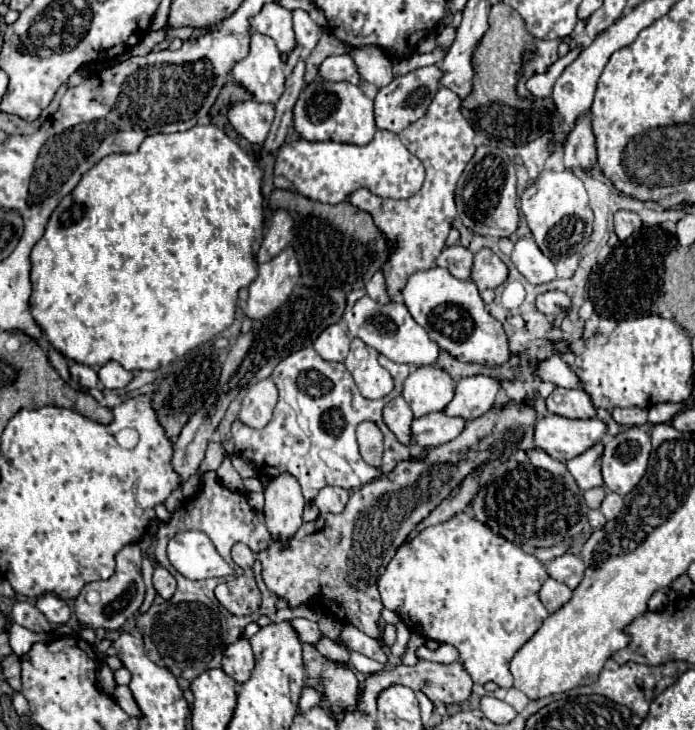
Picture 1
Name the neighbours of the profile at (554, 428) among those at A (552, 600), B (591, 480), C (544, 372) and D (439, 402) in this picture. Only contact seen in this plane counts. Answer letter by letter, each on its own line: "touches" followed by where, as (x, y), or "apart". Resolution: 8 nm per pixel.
A: apart
B: touches (584, 450)
C: apart
D: apart

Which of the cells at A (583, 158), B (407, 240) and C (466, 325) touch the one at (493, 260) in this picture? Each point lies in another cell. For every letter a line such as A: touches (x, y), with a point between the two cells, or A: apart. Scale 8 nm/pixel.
A: apart
B: apart
C: touches (475, 284)

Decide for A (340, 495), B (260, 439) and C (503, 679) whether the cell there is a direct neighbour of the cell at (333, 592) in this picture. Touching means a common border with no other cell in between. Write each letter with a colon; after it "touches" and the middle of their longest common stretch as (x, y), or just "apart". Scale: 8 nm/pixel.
A: touches (341, 511)
B: touches (379, 476)
C: touches (384, 570)

